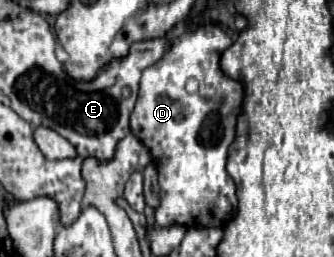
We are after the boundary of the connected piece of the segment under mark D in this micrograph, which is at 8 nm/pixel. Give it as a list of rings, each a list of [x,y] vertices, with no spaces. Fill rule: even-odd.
[[[217,25],[199,27],[197,31],[183,33],[175,39],[167,53],[141,75],[139,97],[131,113],[131,131],[149,149],[153,165],[159,171],[161,205],[155,209],[155,221],[159,227],[223,227],[235,217],[239,201],[235,195],[235,181],[227,175],[225,167],[229,149],[237,135],[237,121],[243,109],[245,91],[241,81],[227,77],[219,65],[223,51],[227,51],[233,41],[235,39]]]

